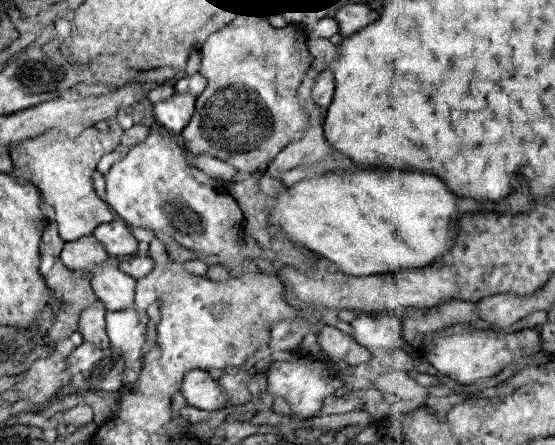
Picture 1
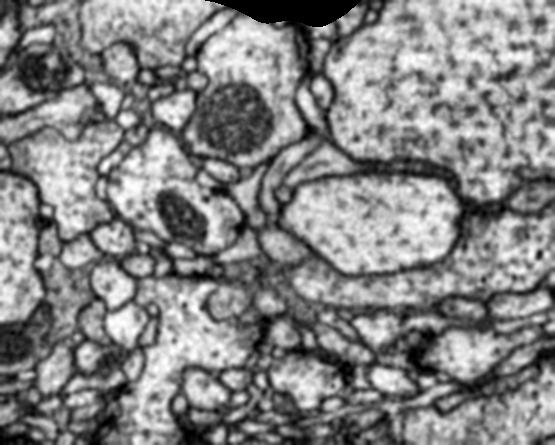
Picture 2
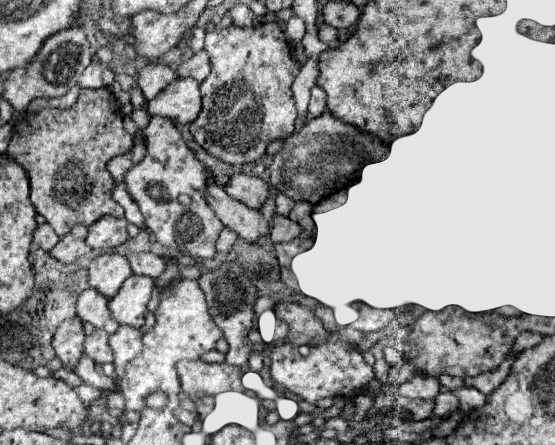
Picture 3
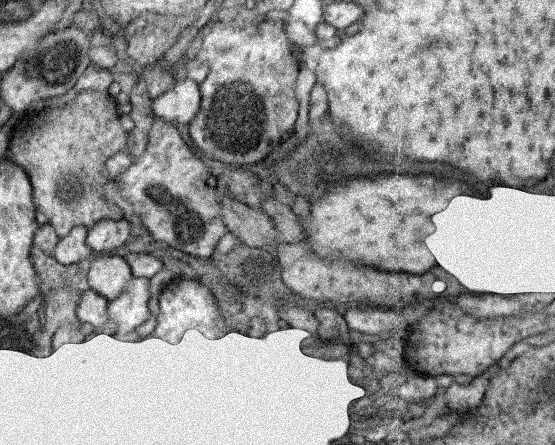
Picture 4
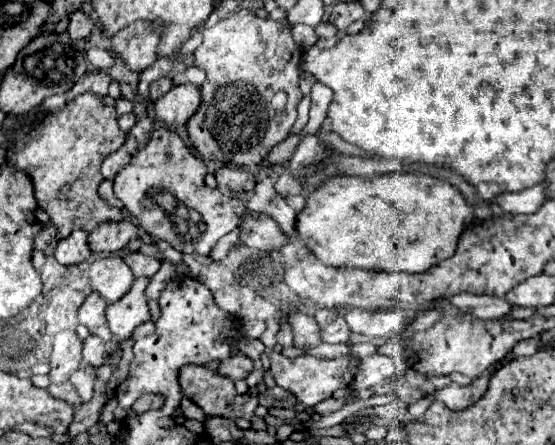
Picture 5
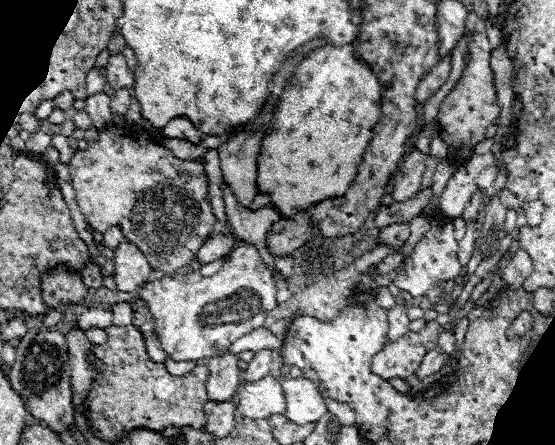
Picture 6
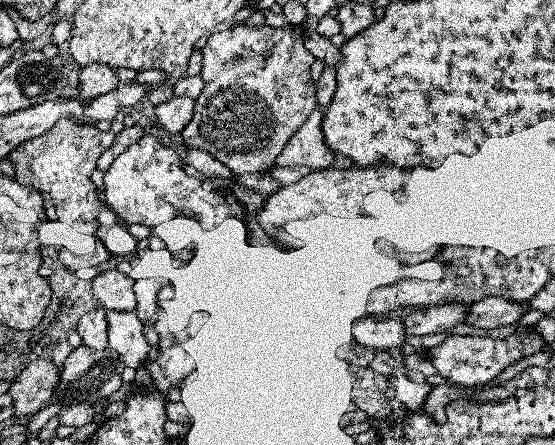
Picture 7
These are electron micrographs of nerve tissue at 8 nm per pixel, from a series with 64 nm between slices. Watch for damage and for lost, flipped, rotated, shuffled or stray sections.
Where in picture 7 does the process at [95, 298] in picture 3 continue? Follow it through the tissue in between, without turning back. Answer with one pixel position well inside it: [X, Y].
[92, 326]

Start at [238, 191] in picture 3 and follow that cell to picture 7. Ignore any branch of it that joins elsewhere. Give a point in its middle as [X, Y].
[204, 163]

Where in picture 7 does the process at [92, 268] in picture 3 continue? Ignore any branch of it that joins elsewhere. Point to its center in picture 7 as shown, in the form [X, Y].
[116, 292]

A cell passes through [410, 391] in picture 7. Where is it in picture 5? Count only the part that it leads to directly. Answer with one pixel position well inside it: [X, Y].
[374, 369]

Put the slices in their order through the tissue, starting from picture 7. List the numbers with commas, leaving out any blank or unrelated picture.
7, 1, 2, 6, 5, 4, 3

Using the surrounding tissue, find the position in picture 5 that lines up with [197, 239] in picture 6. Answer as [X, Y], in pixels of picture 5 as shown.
[229, 156]

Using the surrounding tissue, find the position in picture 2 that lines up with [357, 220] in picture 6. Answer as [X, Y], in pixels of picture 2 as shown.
[313, 294]

